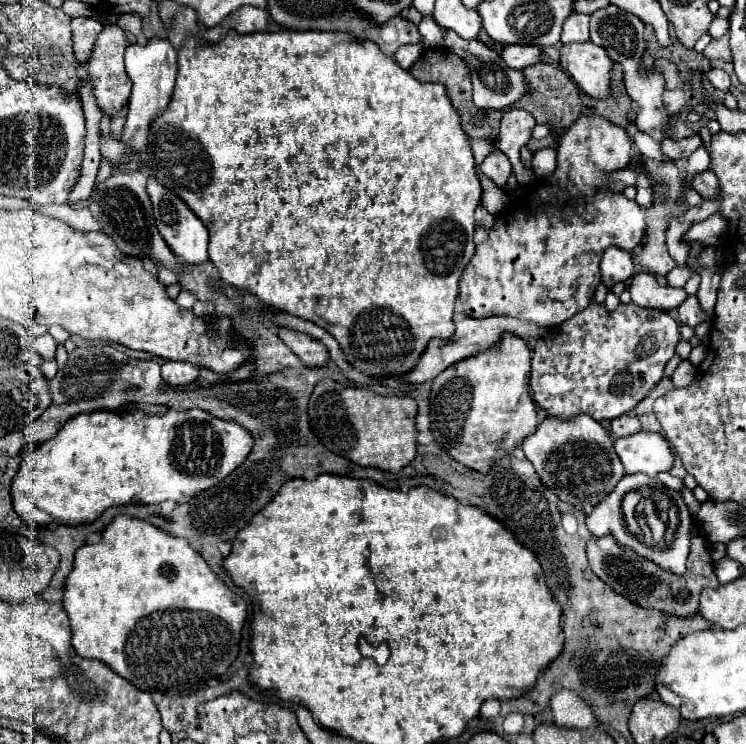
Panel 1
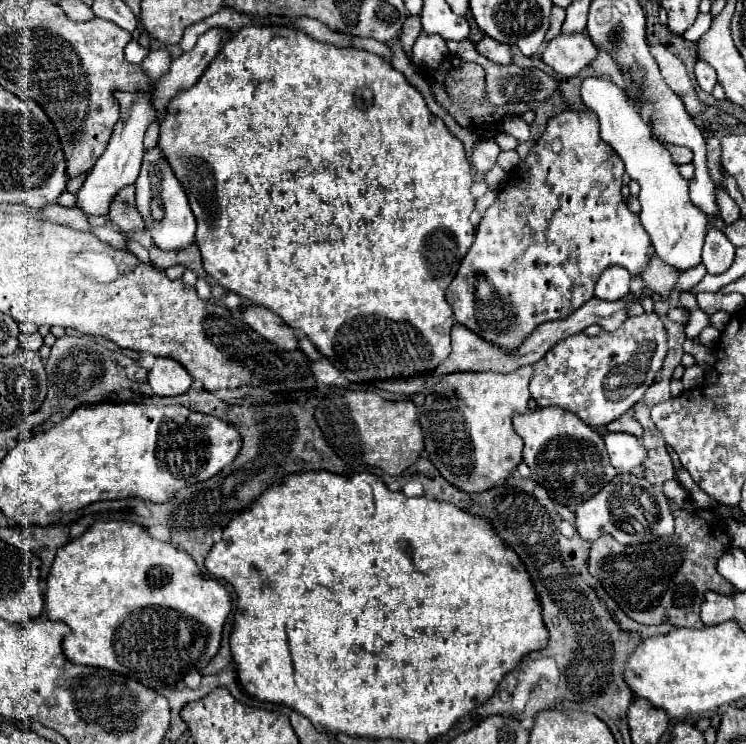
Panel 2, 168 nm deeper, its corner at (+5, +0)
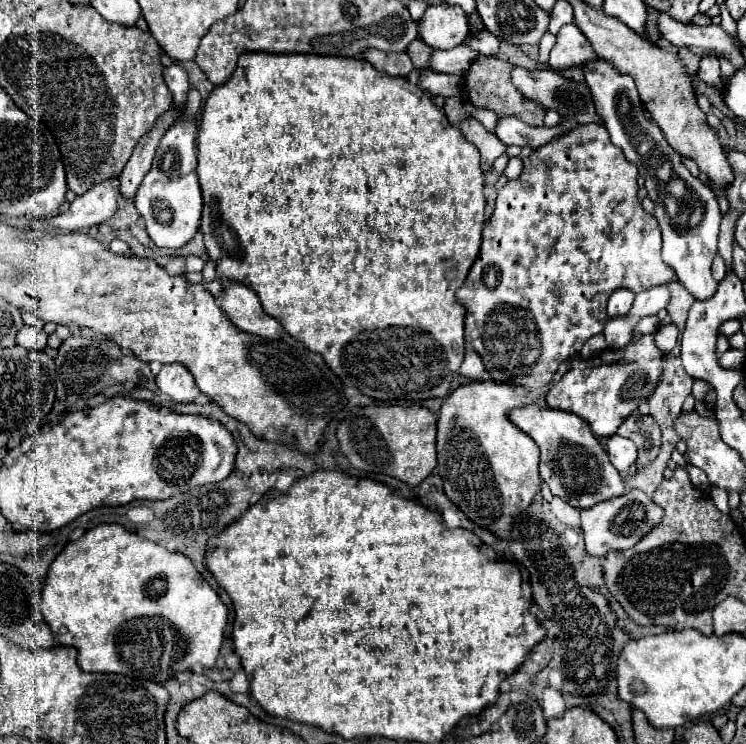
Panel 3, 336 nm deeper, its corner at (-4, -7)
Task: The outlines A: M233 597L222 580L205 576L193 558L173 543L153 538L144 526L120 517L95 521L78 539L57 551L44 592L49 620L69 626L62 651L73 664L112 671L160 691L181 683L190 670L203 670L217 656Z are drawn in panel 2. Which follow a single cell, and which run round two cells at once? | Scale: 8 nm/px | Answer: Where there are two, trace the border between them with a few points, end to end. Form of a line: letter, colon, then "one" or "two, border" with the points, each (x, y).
A: one

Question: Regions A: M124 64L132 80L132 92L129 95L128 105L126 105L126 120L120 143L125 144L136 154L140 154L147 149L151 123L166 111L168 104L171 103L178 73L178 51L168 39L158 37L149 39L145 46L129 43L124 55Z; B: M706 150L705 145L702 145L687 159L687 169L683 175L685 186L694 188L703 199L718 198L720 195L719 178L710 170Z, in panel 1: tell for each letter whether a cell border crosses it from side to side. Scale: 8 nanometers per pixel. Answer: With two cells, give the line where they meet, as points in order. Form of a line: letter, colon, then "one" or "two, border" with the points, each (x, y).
A: one
B: two, border (709, 169), (698, 172), (691, 179), (692, 187)

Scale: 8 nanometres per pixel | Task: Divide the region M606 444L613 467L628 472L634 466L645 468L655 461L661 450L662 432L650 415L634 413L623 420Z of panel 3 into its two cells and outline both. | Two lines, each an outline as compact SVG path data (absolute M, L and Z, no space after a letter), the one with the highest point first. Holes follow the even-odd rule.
M638 413L627 416L616 431L616 435L630 439L637 447L638 469L650 466L659 456L662 445L662 432L656 421L650 415Z
M614 434L608 437L606 444L606 452L613 467L620 472L628 472L636 466L638 451L630 439Z

